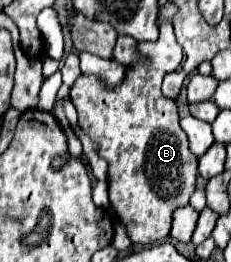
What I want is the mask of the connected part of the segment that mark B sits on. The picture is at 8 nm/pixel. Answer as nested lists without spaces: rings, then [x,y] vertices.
[[[157,19],[161,30],[157,42],[139,42],[137,52],[145,58],[127,66],[123,80],[117,86],[105,86],[97,76],[81,74],[71,86],[71,102],[79,112],[79,124],[97,144],[101,158],[109,164],[109,192],[111,204],[119,216],[119,222],[127,228],[129,238],[135,244],[155,244],[169,236],[173,208],[189,204],[189,196],[195,190],[197,180],[197,158],[189,152],[189,142],[179,126],[177,102],[163,96],[161,82],[163,76],[177,70],[183,60],[183,50],[173,36],[173,26],[169,20]]]

